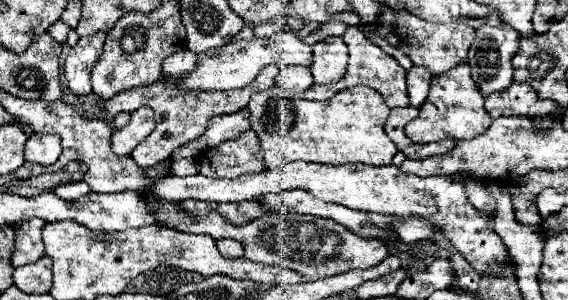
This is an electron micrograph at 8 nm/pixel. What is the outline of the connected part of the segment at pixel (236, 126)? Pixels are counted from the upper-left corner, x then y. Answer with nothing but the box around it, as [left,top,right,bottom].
[172,109,250,161]

